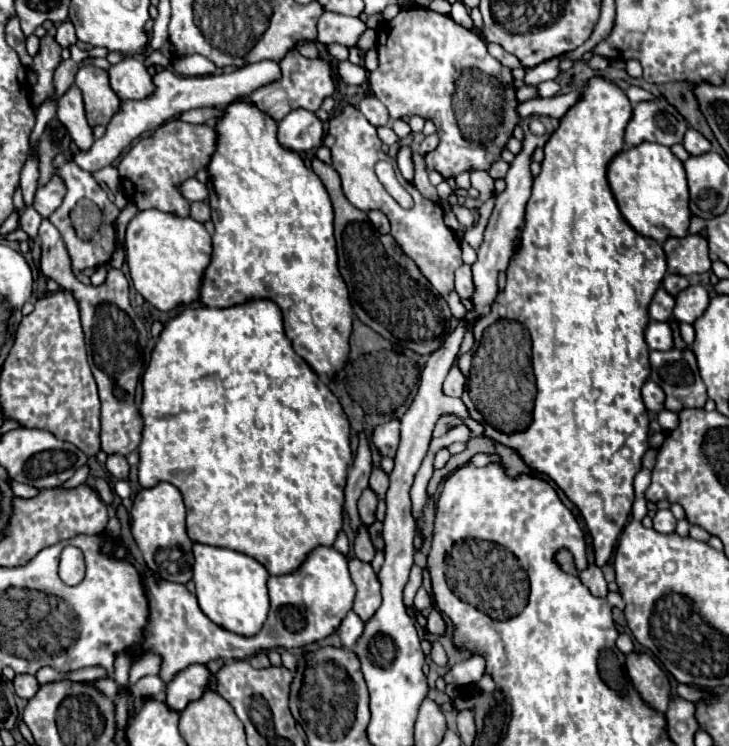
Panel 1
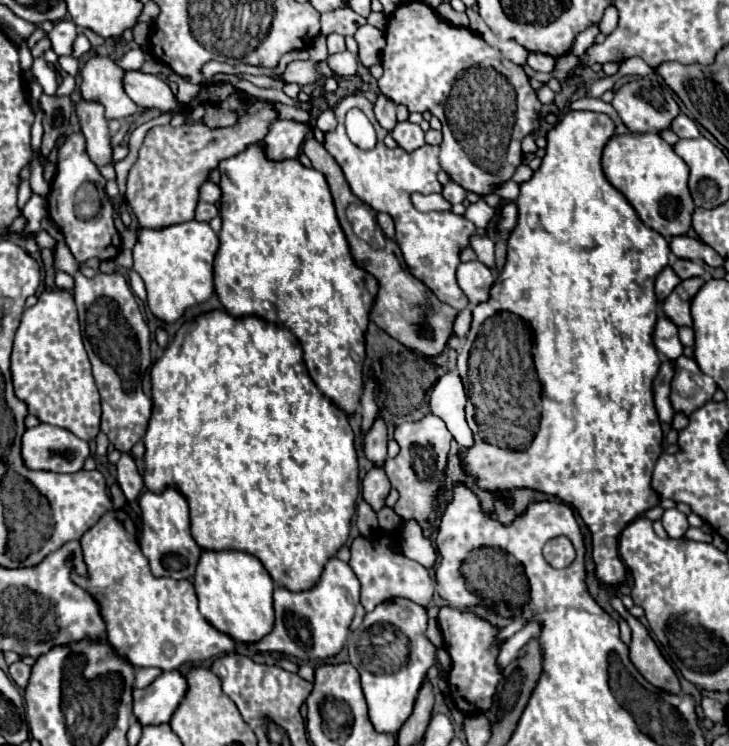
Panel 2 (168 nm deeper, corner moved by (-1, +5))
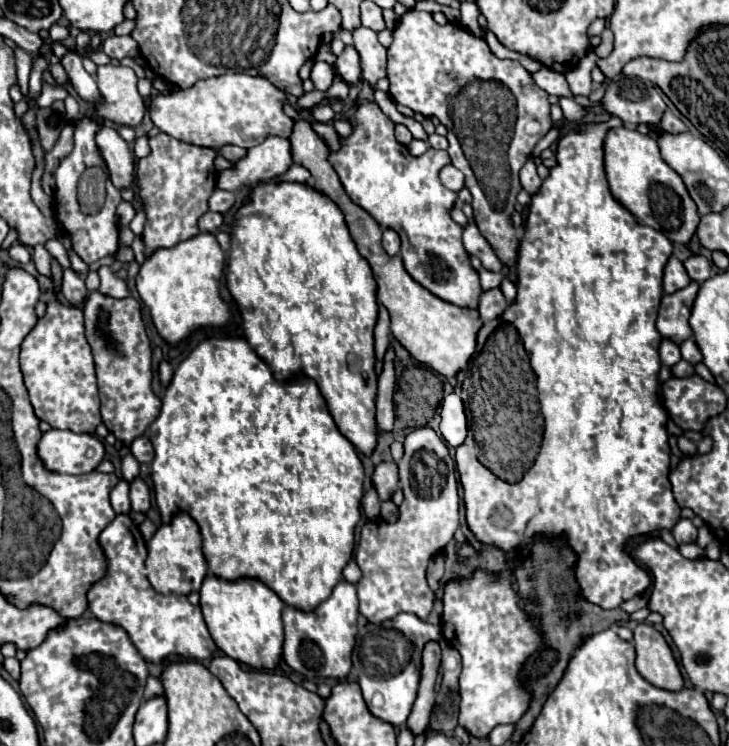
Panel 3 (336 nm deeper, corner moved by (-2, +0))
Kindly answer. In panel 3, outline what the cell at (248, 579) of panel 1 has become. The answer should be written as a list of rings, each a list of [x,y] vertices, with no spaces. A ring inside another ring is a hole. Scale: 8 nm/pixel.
[[[207,575],[199,595],[201,595],[201,611],[209,627],[209,633],[215,645],[225,655],[255,669],[275,669],[279,665],[281,655],[283,655],[283,621],[281,621],[283,601],[277,597],[275,591],[271,591],[265,583],[257,579],[239,579],[239,581],[229,583],[229,581],[217,579],[215,575]]]

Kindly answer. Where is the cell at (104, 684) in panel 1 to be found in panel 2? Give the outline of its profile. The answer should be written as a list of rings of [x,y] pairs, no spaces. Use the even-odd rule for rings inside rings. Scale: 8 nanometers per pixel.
[[[162,672],[162,676],[158,676],[148,688],[134,688],[134,716],[142,726],[168,722],[186,692],[188,682],[182,672]]]

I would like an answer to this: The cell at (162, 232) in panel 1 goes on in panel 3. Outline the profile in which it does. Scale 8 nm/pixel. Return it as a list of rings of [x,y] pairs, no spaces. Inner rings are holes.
[[[199,233],[171,249],[159,249],[145,259],[137,275],[137,291],[151,311],[157,333],[169,345],[179,345],[199,327],[223,327],[231,323],[231,309],[219,291],[223,269],[225,253],[211,233]]]

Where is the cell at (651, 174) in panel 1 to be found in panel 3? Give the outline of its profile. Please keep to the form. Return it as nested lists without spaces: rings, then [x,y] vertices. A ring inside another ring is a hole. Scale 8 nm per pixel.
[[[627,127],[609,129],[605,135],[605,171],[611,195],[637,221],[663,233],[673,243],[689,243],[699,225],[697,207],[683,179],[661,159],[659,145],[651,135]]]

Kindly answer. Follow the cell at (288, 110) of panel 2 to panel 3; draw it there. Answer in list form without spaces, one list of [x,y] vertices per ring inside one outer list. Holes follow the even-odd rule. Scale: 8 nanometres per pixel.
[[[225,73],[197,81],[191,89],[185,91],[155,95],[149,113],[159,131],[179,141],[209,149],[221,149],[223,145],[249,149],[255,147],[257,141],[265,141],[269,135],[291,135],[293,119],[283,113],[283,103],[285,93],[271,85],[267,79]]]

